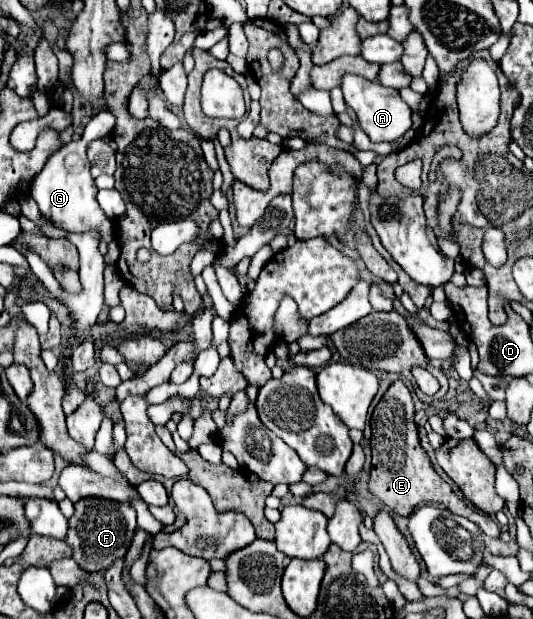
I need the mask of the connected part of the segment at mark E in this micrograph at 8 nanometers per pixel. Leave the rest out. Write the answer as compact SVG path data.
M397 379L391 383L383 399L377 403L373 417L371 417L371 449L373 449L373 467L369 475L369 493L377 497L387 509L407 517L413 509L417 509L423 503L437 503L443 505L445 509L451 509L457 515L463 515L477 523L485 535L489 537L499 537L499 525L491 519L485 517L483 513L477 513L465 505L463 499L459 499L451 487L433 471L433 465L423 451L419 443L419 433L413 421L413 399L407 389L407 385Z

